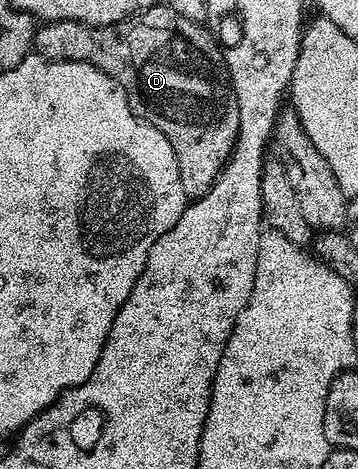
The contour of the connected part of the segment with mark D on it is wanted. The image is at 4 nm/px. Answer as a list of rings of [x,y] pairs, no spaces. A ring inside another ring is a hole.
[[[69,21],[49,22],[43,27],[46,27],[43,31],[41,28],[34,32],[33,50],[40,53],[44,47],[52,51],[51,55],[48,55],[51,64],[59,65],[58,63],[70,63],[74,60],[82,63],[83,68],[93,69],[99,75],[106,76],[124,96],[124,103],[129,114],[139,124],[145,125],[151,132],[157,133],[162,142],[170,147],[171,153],[175,157],[175,167],[181,177],[181,189],[187,200],[204,200],[215,186],[220,173],[225,170],[226,163],[234,154],[234,143],[238,140],[237,102],[232,98],[231,92],[227,88],[225,91],[221,81],[214,76],[214,67],[210,64],[209,57],[204,52],[190,47],[192,45],[181,35],[175,34],[169,26],[159,25],[158,28],[150,31],[148,21],[144,21],[144,31],[134,31],[128,39],[116,39],[116,45],[110,45],[110,39],[104,39],[103,30],[102,37],[100,37],[100,29],[90,29],[90,39],[86,39],[86,29]],[[201,139],[227,139],[227,143],[222,147],[222,152],[218,155],[218,160],[213,161],[214,155],[210,151],[203,152],[198,147],[182,148],[190,147],[193,143],[200,142]]]

